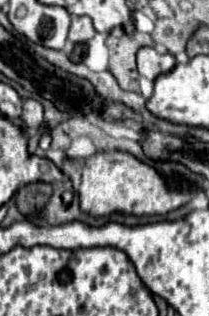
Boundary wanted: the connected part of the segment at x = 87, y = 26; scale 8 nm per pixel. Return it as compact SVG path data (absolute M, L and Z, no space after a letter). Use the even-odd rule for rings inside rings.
M73 17L71 21L71 31L69 31L69 39L73 43L85 43L95 35L93 23L89 17Z

